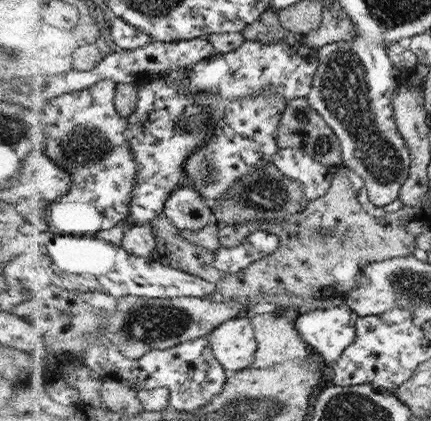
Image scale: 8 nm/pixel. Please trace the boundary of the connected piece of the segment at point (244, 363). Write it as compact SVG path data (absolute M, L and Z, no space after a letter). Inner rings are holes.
M242 315L214 329L211 347L215 356L233 375L253 366L258 352L256 331L252 329L251 315Z

